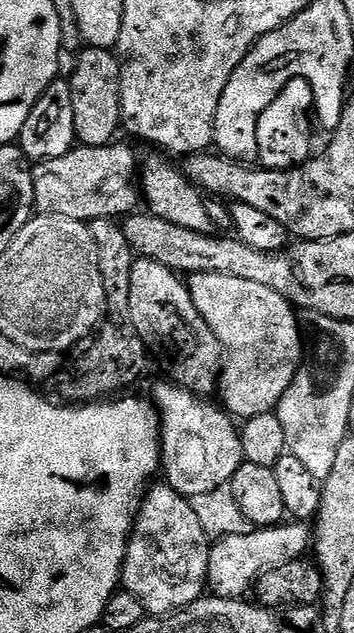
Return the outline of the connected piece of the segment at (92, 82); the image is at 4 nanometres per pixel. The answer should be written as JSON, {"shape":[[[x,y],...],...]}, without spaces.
{"shape":[[[90,48],[80,49],[77,57],[75,71],[69,75],[75,137],[84,146],[112,145],[116,141],[115,133],[120,133],[123,120],[119,59],[111,50]]]}

